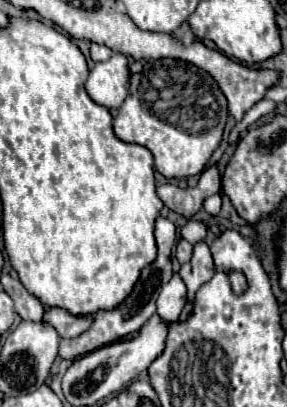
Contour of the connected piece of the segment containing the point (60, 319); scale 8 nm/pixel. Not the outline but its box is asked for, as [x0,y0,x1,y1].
[43,307,93,339]

